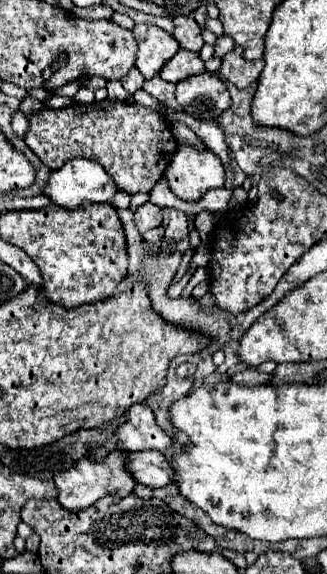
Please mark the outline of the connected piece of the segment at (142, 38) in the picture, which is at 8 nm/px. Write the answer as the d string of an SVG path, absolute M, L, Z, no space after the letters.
M135 24L133 34L139 44L135 66L145 78L159 76L163 64L167 64L169 58L175 56L175 52L179 52L181 48L171 34L167 34L157 26Z

